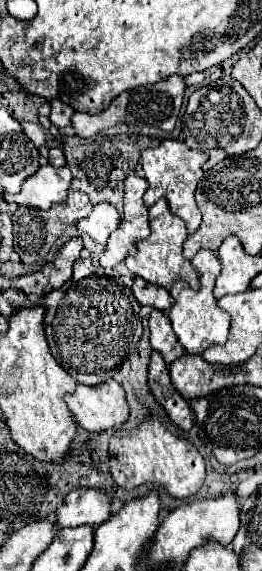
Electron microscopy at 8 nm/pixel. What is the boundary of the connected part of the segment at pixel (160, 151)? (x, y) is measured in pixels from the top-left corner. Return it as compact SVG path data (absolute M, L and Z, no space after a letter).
M170 139L162 141L156 149L144 149L142 151L142 169L144 169L146 181L150 183L148 191L144 193L144 205L152 207L158 199L166 199L170 211L186 223L186 229L192 235L200 227L200 211L194 201L194 191L202 177L202 163L206 163L206 161L208 161L206 153L192 151L186 143L170 141Z

